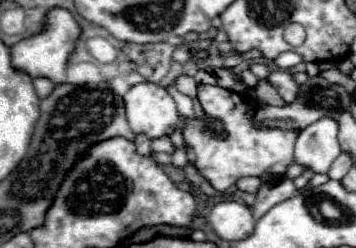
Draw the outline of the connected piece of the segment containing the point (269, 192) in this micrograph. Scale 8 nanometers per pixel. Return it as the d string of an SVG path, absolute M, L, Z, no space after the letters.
M281 176L279 178L279 184L275 186L269 186L269 182L263 182L255 194L255 202L251 206L253 210L253 218L261 218L271 206L291 198L295 194L295 186L293 186L293 180L289 180L287 176Z

